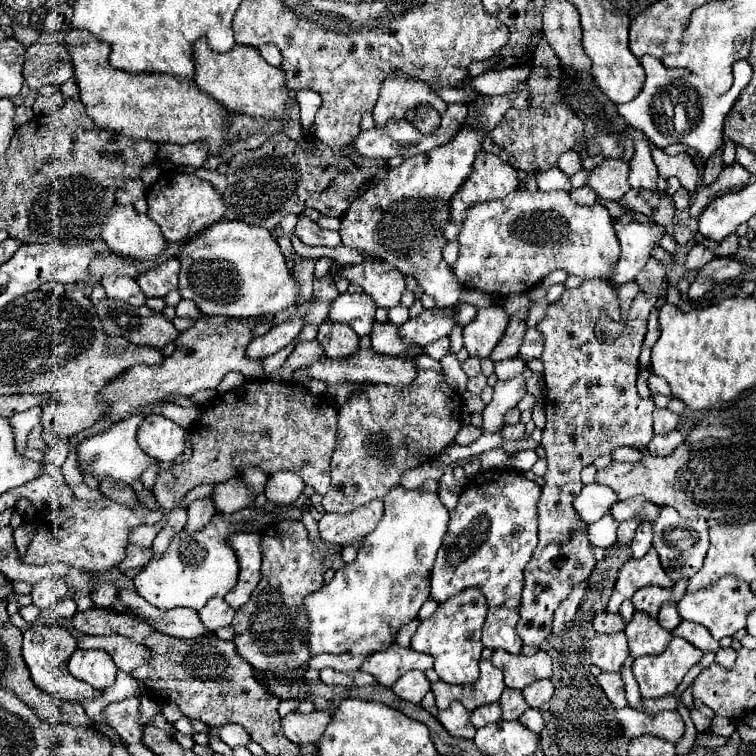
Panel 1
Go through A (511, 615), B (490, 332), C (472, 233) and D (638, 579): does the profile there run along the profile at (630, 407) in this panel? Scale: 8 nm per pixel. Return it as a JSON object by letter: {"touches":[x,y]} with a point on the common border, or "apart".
{"A":{"touches":[516,626]},"B":"apart","C":{"touches":[598,278]},"D":"apart"}

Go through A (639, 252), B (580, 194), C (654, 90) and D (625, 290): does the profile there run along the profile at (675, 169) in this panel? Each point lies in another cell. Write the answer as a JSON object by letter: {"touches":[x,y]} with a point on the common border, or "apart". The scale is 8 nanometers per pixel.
{"A":"apart","B":"apart","C":{"touches":[656,146]},"D":"apart"}

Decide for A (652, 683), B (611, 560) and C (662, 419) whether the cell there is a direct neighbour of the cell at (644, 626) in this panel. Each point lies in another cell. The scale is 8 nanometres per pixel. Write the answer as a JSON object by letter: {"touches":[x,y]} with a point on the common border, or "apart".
{"A":{"touches":[655,654]},"B":"apart","C":"apart"}

